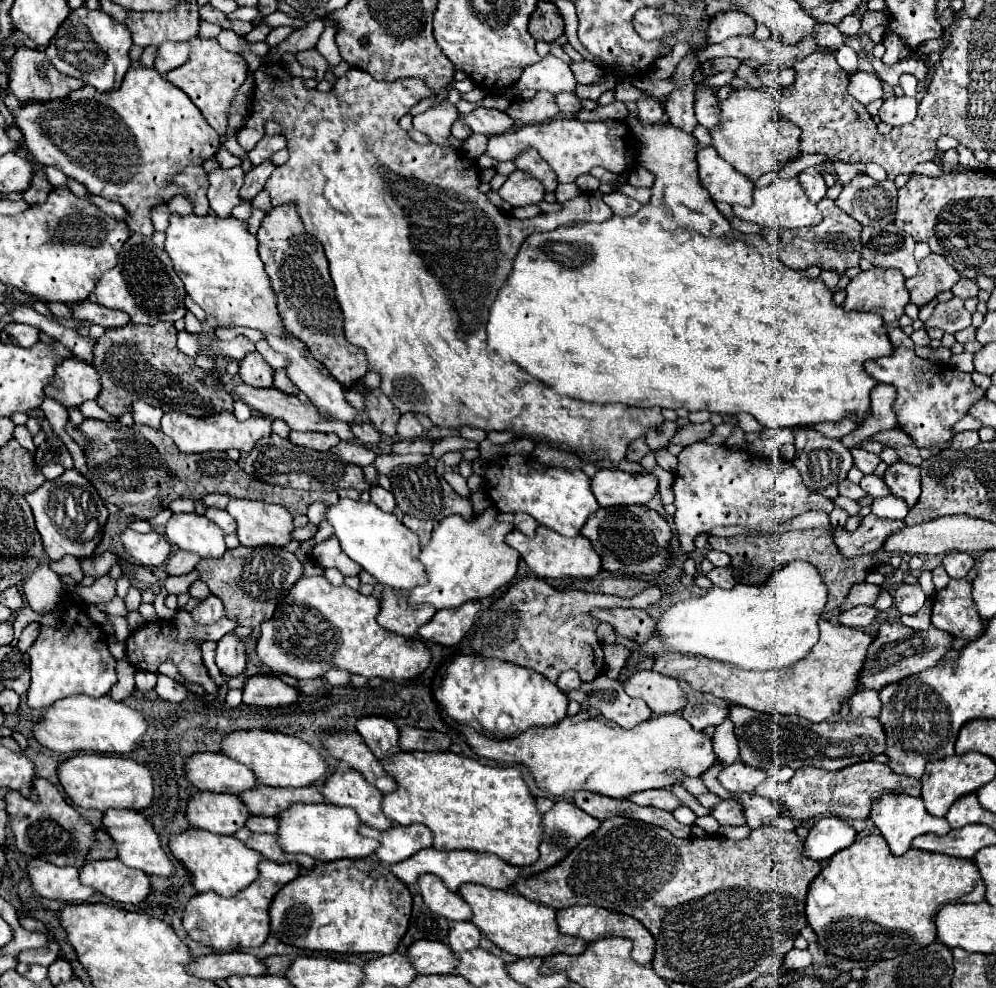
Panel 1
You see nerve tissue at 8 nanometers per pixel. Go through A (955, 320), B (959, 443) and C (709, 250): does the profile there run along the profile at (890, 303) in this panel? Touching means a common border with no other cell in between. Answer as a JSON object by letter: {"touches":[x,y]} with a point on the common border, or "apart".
{"A":"apart","B":"apart","C":{"touches":[866,311]}}

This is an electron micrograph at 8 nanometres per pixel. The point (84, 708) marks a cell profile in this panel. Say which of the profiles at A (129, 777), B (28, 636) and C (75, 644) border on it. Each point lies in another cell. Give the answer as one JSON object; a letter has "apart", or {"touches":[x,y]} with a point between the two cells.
{"A":{"touches":[98,753]},"B":"apart","C":{"touches":[75,694]}}

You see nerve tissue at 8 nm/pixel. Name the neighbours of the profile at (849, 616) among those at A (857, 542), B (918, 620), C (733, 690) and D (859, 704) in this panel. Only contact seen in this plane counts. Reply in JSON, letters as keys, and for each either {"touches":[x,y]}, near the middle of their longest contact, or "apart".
{"A":"apart","B":"apart","C":{"touches":[848,626]},"D":"apart"}

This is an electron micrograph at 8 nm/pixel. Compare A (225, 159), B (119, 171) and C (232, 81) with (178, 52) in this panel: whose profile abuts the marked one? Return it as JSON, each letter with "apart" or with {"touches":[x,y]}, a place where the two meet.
{"A":"apart","B":{"touches":[158,71]},"C":{"touches":[184,63]}}

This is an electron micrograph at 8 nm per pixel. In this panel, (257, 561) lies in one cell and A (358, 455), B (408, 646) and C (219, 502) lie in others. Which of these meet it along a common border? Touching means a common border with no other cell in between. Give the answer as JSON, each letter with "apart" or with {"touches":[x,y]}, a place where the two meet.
{"A":"apart","B":{"touches":[276,607]},"C":"apart"}

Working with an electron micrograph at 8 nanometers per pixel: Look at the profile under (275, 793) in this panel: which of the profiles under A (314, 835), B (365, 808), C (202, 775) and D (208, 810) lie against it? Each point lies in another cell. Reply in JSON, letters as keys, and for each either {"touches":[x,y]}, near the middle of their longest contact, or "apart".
{"A":{"touches":[298,803]},"B":{"touches":[322,794]},"C":{"touches":[249,788]},"D":{"touches":[245,805]}}

